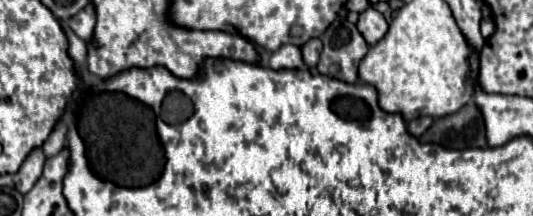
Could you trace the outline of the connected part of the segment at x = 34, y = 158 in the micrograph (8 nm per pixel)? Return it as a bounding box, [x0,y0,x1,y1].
[16,148,44,194]

